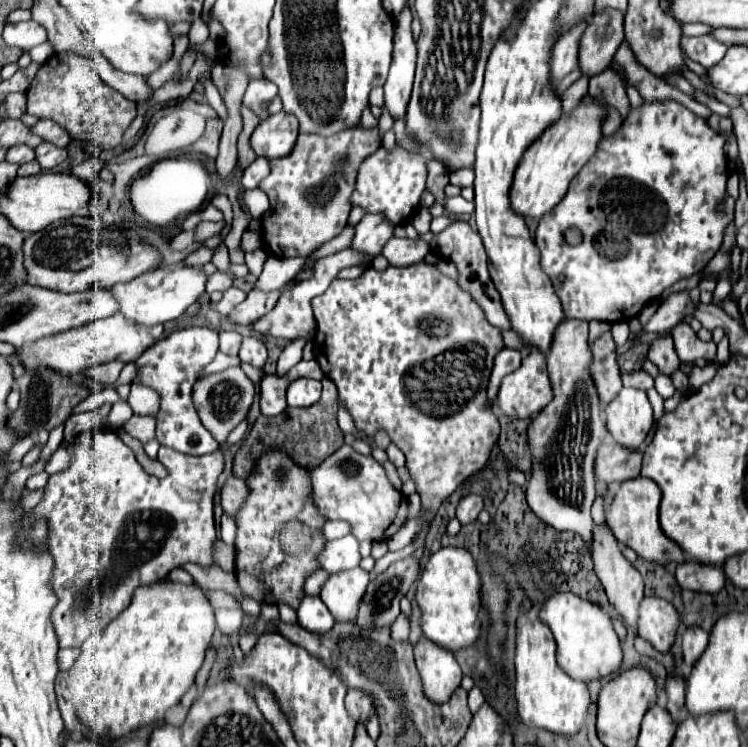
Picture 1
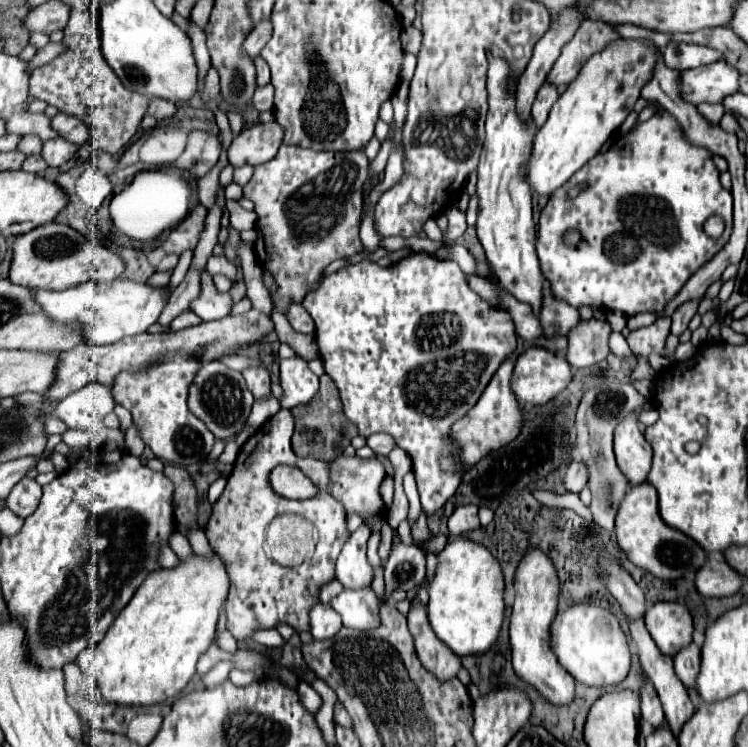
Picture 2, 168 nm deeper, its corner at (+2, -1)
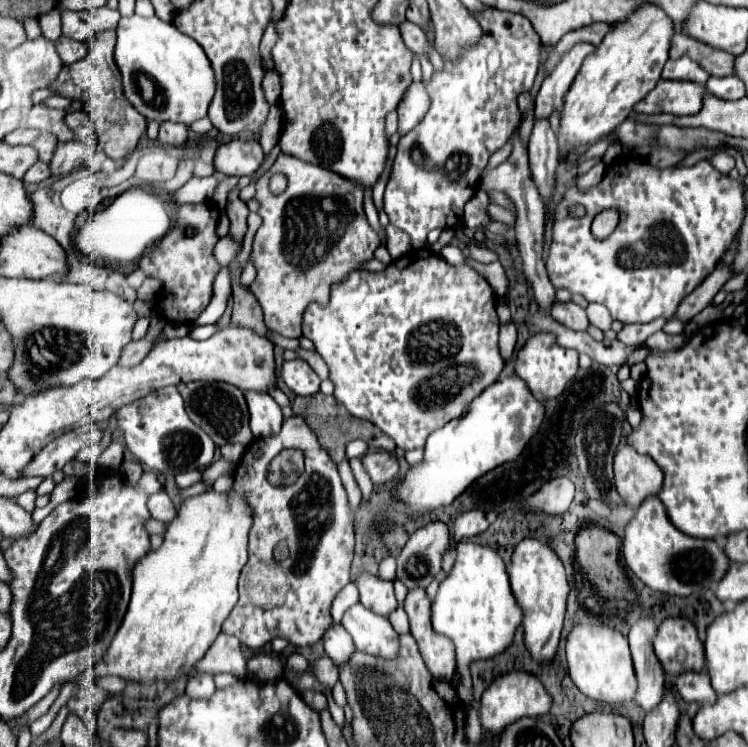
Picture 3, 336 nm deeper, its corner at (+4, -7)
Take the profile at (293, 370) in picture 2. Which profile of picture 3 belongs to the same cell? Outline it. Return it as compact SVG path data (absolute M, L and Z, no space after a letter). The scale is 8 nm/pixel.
M302 359L286 361L282 365L282 379L296 395L314 395L320 389L320 377Z

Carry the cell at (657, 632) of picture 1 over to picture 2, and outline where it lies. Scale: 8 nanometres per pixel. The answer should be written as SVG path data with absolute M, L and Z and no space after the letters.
M654 603L646 611L646 627L664 655L674 655L692 641L692 615L680 603Z

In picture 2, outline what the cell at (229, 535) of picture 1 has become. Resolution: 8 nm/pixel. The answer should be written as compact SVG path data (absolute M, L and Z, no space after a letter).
M223 477L217 479L209 488L208 491L208 501L213 506L217 500L219 499L220 495L222 494L227 480Z

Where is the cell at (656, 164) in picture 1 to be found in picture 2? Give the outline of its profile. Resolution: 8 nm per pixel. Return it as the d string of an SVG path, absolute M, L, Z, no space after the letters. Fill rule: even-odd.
M668 111L634 125L626 135L616 139L608 151L592 157L566 185L554 191L540 213L536 253L544 277L552 285L552 295L576 309L582 305L618 309L628 317L646 311L660 313L690 275L726 245L732 233L732 199L730 191L720 185L718 175L720 171L712 161L712 153L706 147L692 145L682 125ZM578 183L588 183L588 189L570 199L568 189ZM714 213L722 215L726 223L720 239L710 239L702 229L704 221ZM568 229L578 229L582 233L578 247L568 247L562 241Z

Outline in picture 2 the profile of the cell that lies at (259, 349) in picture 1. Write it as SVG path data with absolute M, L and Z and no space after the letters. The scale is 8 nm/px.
M264 363L256 365L256 367L246 367L242 371L254 399L262 399L262 397L268 397L270 395L270 375L268 375L268 369Z

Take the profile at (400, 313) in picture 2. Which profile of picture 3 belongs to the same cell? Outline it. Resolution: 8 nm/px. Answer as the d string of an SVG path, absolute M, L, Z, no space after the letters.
M412 249L404 257L392 261L384 271L356 271L346 281L342 281L340 285L334 285L330 303L326 307L310 305L306 309L304 321L302 321L302 335L308 337L316 345L316 351L326 361L328 371L330 371L330 379L336 385L334 397L352 415L356 415L358 419L372 421L388 437L392 437L394 443L400 449L408 451L408 449L422 449L424 443L426 443L426 437L432 431L440 429L450 419L460 417L468 409L470 401L476 399L486 387L490 387L498 379L500 371L504 369L504 361L502 361L500 351L498 351L498 327L500 327L500 323L498 323L498 315L496 315L496 293L492 291L488 281L482 275L476 273L476 269L472 269L468 265L452 267L438 253L434 253L432 249Z

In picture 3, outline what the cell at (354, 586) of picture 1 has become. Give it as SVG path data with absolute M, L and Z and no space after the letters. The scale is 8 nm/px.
M362 603L352 605L344 613L342 625L352 635L358 651L384 659L398 657L400 649L398 633L392 629L388 619L376 617L370 609L364 609Z

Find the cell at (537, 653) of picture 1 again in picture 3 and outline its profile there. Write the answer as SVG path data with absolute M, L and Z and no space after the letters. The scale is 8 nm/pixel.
M526 537L516 545L508 573L512 591L524 609L524 643L536 661L550 661L558 649L570 589L564 565L550 545L542 543L540 539Z

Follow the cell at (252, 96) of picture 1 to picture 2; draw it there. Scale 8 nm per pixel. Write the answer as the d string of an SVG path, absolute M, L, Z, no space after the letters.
M256 57L254 65L256 65L256 87L260 89L270 83L270 69L266 67L266 63L260 57Z

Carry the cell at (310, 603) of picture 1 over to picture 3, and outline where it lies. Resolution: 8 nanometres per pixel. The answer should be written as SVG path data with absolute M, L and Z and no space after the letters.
M338 623L332 625L328 629L328 633L324 635L324 649L326 649L326 655L336 665L346 665L352 659L352 655L356 653L356 647L354 647L350 633Z

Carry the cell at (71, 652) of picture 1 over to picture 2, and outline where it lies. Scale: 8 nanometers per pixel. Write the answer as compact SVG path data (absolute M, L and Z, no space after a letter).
M66 663L62 667L62 671L64 671L64 677L66 677L66 691L72 697L76 693L78 681L80 681L80 667L76 663Z

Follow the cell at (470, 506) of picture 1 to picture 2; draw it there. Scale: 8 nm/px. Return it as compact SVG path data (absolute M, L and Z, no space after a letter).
M460 505L448 519L448 529L450 529L450 535L454 535L454 537L460 533L466 533L466 531L478 529L478 527L480 527L480 521L478 521L476 505Z

